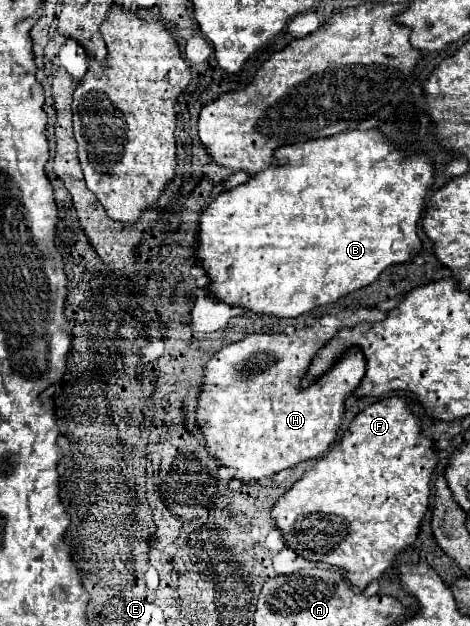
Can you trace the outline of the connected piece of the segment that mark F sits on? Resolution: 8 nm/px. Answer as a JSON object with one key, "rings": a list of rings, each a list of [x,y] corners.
{"rings":[[[388,397],[364,407],[348,425],[338,445],[316,461],[292,487],[276,501],[270,511],[276,527],[284,535],[286,547],[308,561],[322,561],[342,569],[350,585],[360,591],[376,581],[390,565],[396,553],[416,541],[420,521],[428,511],[430,477],[436,467],[432,441],[420,433],[420,421],[408,411],[402,397]]]}

